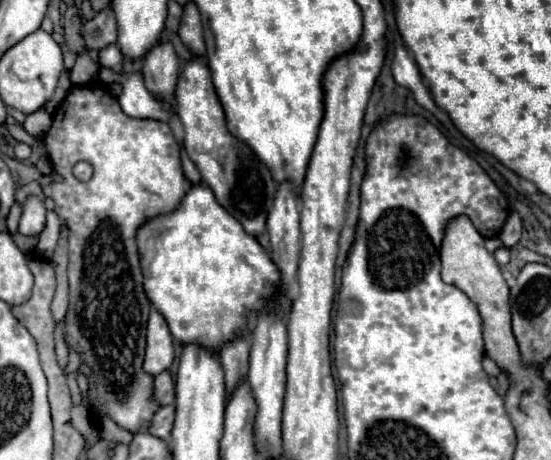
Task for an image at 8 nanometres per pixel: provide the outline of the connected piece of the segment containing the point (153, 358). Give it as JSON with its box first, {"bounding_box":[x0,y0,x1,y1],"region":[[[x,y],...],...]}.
{"bounding_box":[143,308,173,376],"region":[[[153,308],[147,326],[147,354],[143,368],[151,376],[157,376],[159,372],[167,370],[171,362],[173,362],[173,336],[169,332],[163,314]]]}

